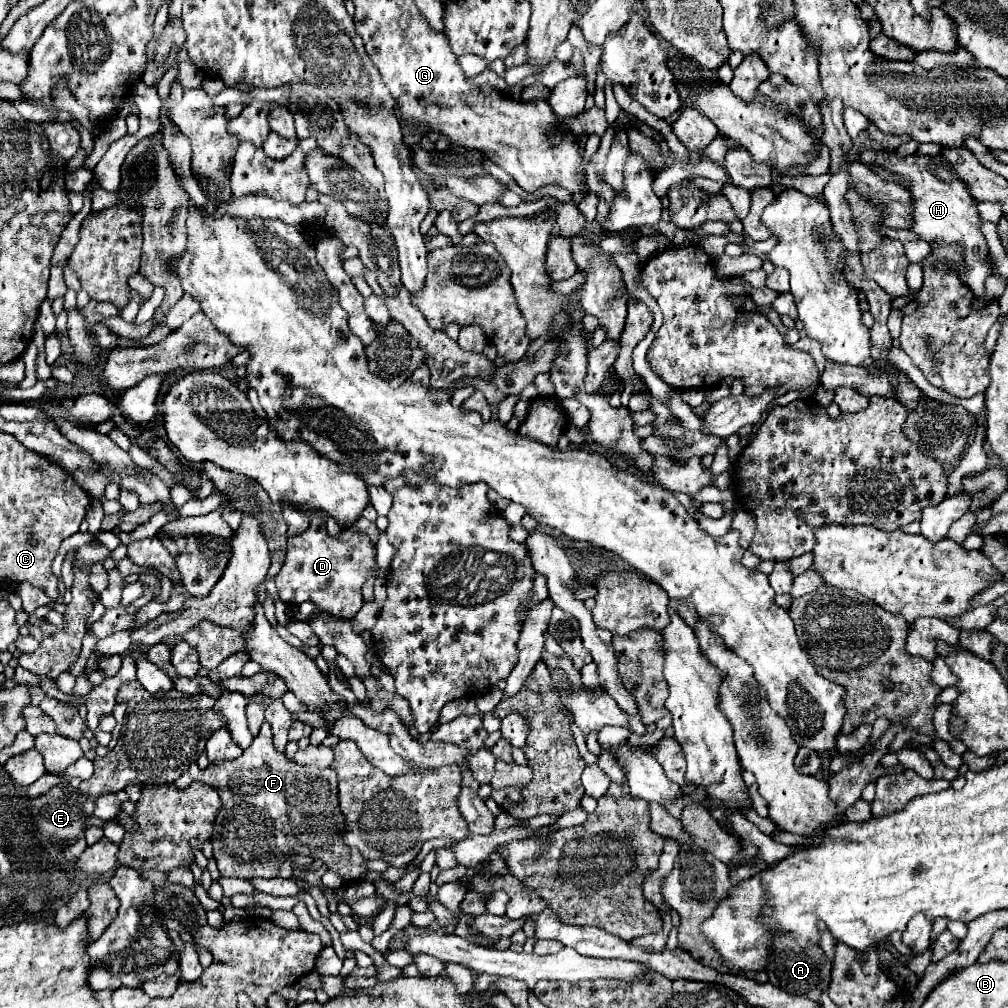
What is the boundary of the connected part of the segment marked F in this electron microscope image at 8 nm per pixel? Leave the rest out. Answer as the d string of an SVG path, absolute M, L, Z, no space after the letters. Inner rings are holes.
M268 722L240 758L210 764L206 784L218 790L224 804L216 820L220 834L212 838L214 858L224 876L276 878L284 854L320 858L350 882L366 872L364 856L342 842L346 824L338 808L336 772L318 766L290 766L290 760L274 748Z

